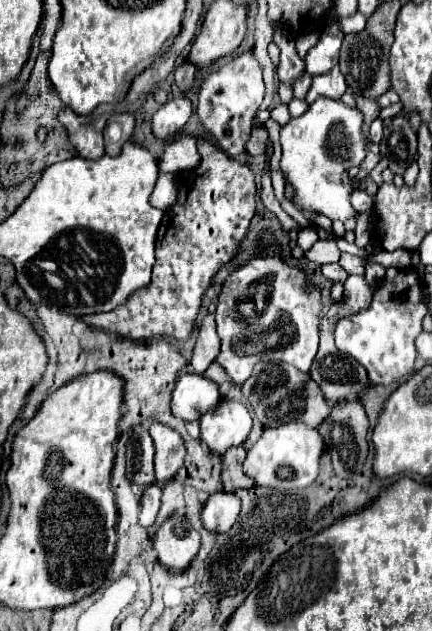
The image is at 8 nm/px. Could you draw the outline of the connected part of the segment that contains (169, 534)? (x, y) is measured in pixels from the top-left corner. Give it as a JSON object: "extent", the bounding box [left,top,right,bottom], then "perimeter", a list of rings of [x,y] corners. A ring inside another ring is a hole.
{"extent":[152,514,200,570],"perimeter":[[[172,514],[154,534],[152,546],[158,552],[158,562],[170,570],[184,570],[200,548],[200,534],[182,514]]]}

